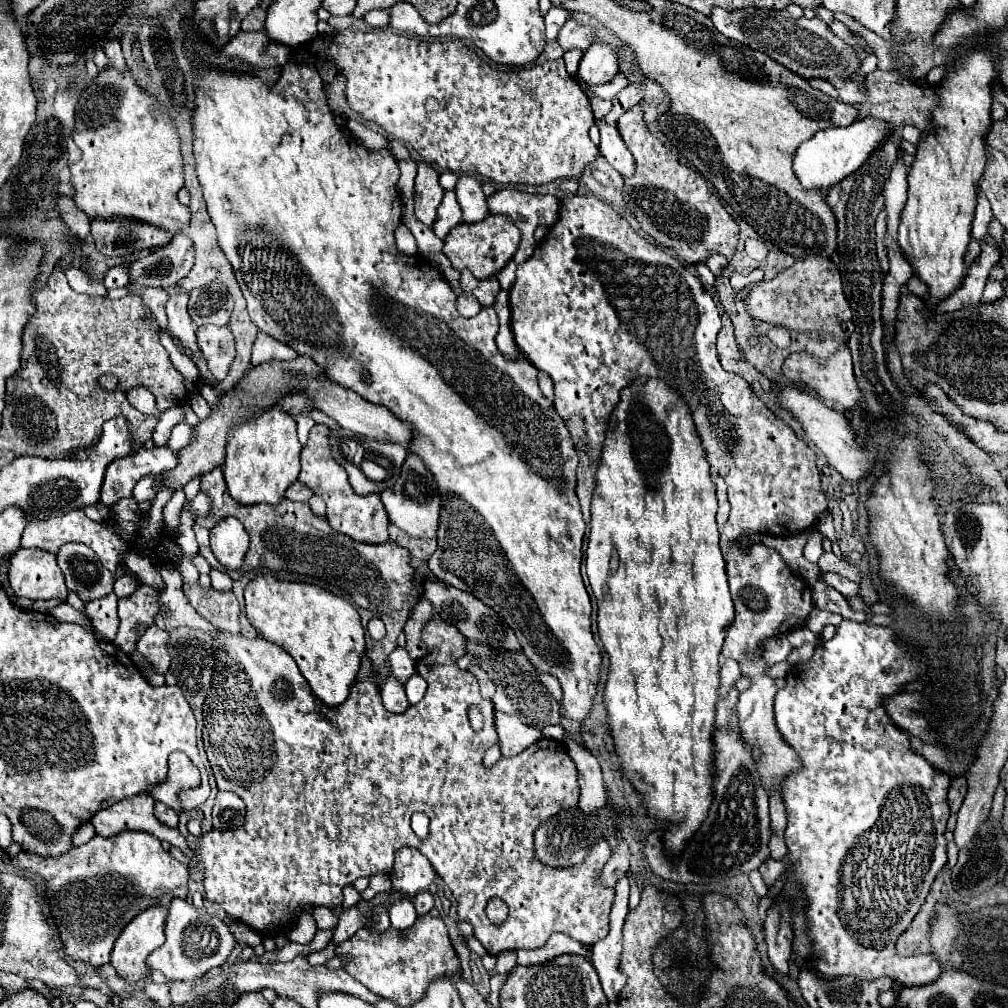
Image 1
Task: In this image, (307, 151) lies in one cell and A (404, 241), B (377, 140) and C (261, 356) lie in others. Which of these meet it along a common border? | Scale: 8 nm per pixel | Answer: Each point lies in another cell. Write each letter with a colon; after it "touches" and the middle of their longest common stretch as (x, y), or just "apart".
A: touches (396, 243)
B: touches (366, 146)
C: touches (279, 340)

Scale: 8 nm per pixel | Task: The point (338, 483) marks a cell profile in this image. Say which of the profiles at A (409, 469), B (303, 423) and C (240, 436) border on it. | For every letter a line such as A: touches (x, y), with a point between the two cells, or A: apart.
A: touches (384, 508)
B: touches (308, 435)
C: touches (299, 462)

